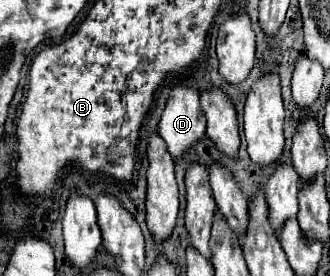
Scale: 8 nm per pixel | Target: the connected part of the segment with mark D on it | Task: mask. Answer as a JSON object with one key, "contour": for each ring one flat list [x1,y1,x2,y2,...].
{"contour":[[176,85,166,101,158,131,168,145,172,157,184,155,206,133,206,117,200,109,200,95,196,87]]}

